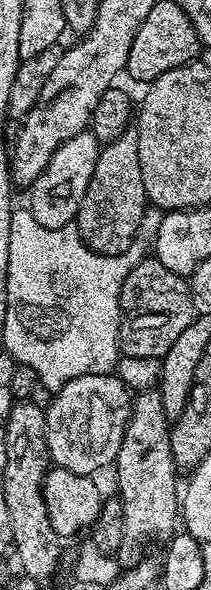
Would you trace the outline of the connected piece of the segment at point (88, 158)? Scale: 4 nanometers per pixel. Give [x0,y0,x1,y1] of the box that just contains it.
[29,130,101,228]

